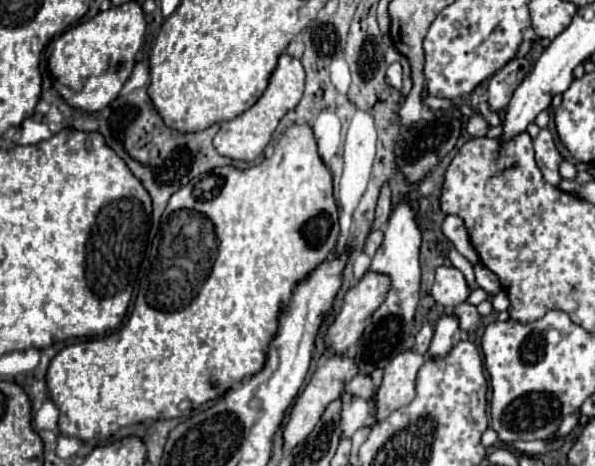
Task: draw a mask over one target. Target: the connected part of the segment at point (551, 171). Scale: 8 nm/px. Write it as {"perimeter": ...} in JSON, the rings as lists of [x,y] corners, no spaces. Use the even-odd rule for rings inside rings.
{"perimeter":[[[541,129],[539,135],[533,139],[533,147],[535,147],[535,161],[543,173],[543,179],[549,185],[559,187],[559,183],[563,181],[563,177],[559,175],[559,165],[563,163],[563,157],[555,145],[553,133],[549,129]]]}

